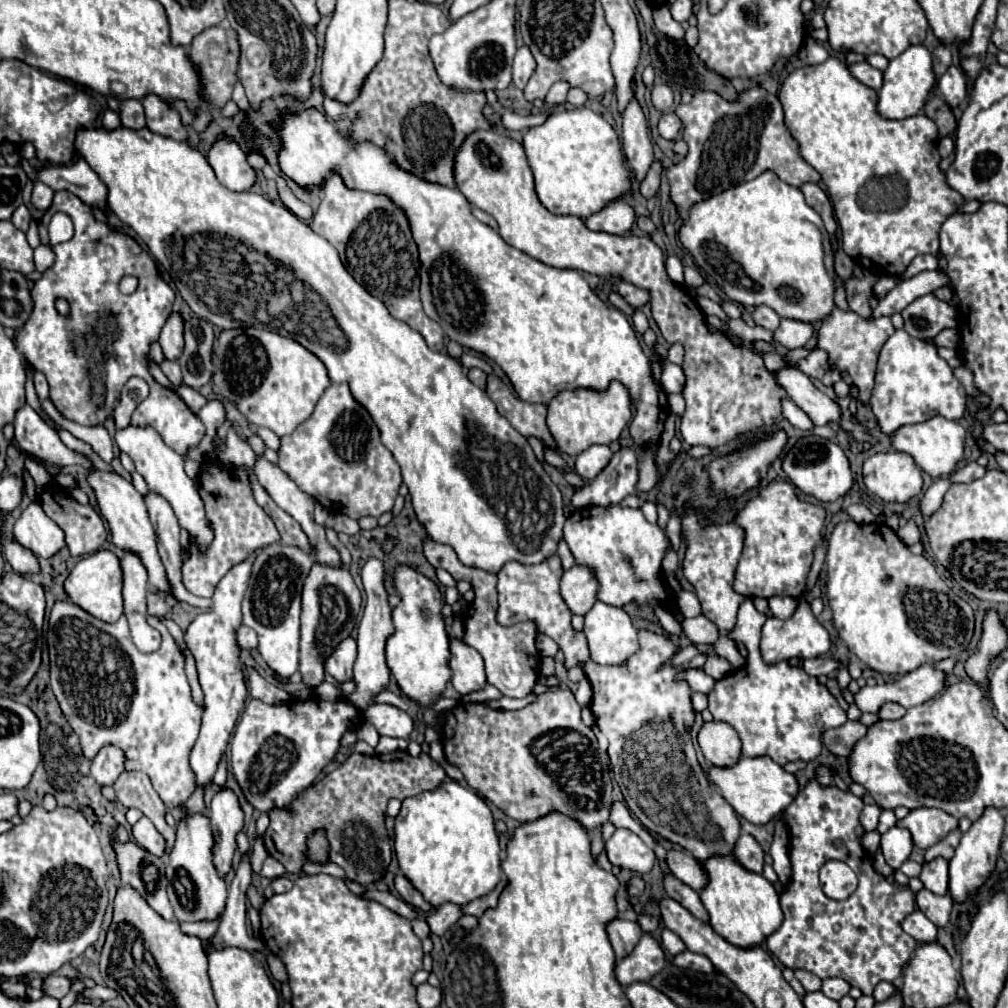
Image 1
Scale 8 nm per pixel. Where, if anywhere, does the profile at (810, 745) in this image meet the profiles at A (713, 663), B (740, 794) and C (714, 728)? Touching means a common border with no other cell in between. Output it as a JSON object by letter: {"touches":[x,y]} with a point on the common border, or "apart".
{"A":{"touches":[724,676]},"B":{"touches":[763,756]},"C":{"touches":[735,732]}}

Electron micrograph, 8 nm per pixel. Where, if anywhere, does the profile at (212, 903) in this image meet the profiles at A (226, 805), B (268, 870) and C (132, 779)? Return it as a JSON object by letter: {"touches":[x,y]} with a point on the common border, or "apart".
{"A":{"touches":[212,851]},"B":"apart","C":{"touches":[173,843]}}

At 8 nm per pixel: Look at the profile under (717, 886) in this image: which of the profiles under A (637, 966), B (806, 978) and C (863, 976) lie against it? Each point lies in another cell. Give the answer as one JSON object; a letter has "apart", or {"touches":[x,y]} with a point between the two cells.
{"A":"apart","B":"apart","C":{"touches":[782,918]}}

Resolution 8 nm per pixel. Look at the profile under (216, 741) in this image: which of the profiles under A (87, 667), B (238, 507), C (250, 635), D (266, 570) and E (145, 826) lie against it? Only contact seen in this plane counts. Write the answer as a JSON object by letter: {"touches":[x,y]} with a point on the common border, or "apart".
{"A":{"touches":[193,746]},"B":{"touches":[229,570]},"C":{"touches":[236,636]},"D":{"touches":[245,589]},"E":"apart"}

